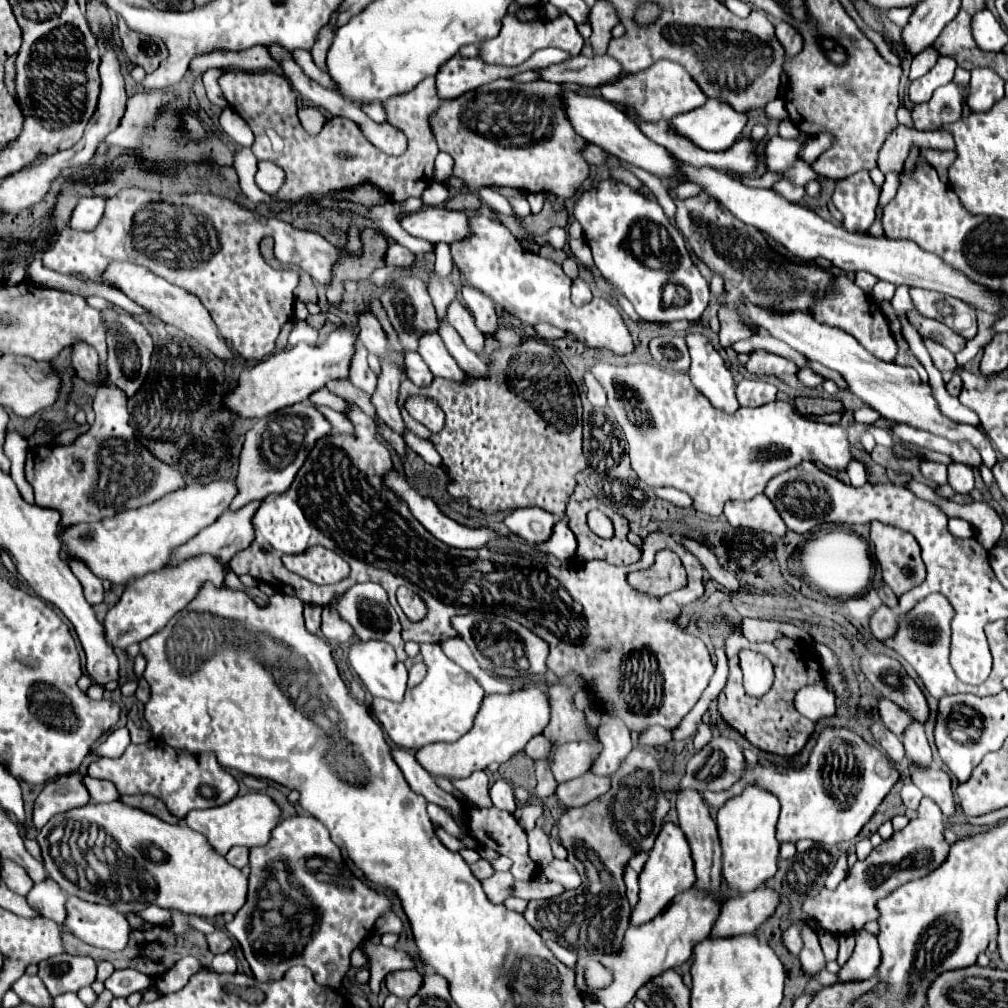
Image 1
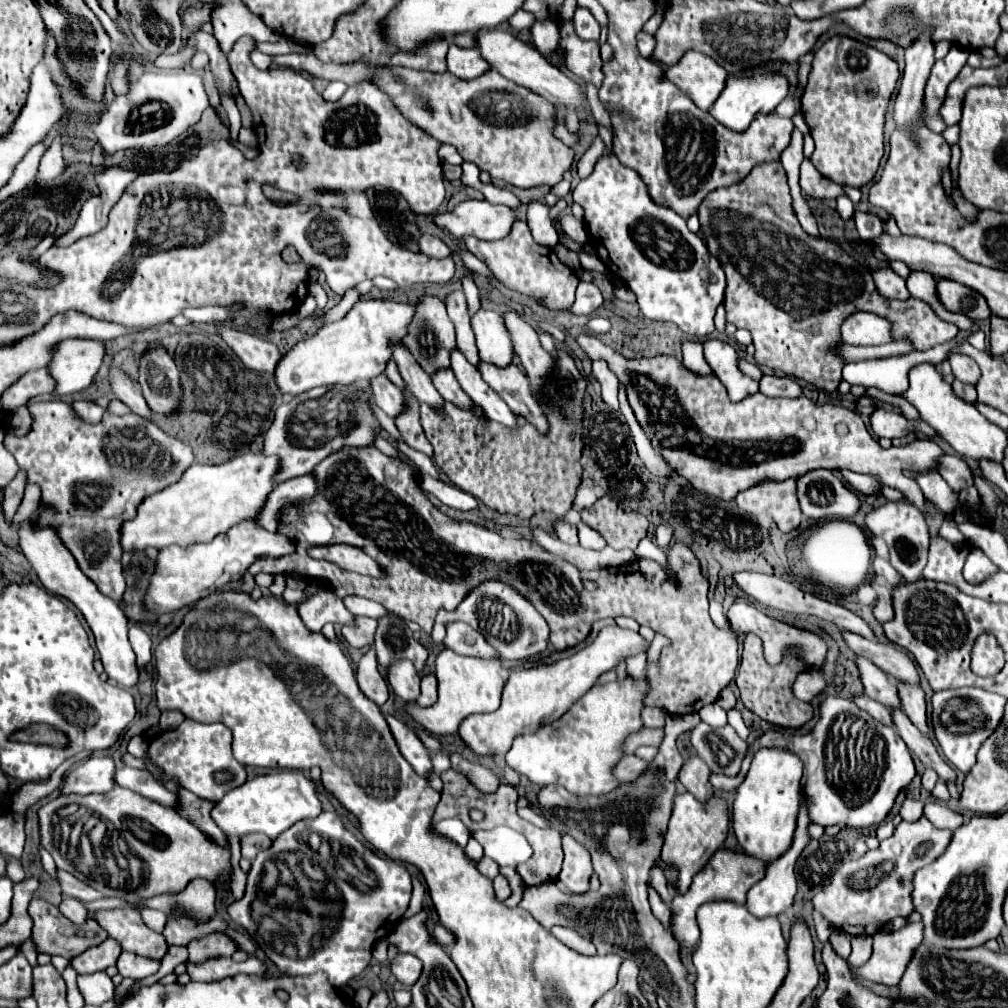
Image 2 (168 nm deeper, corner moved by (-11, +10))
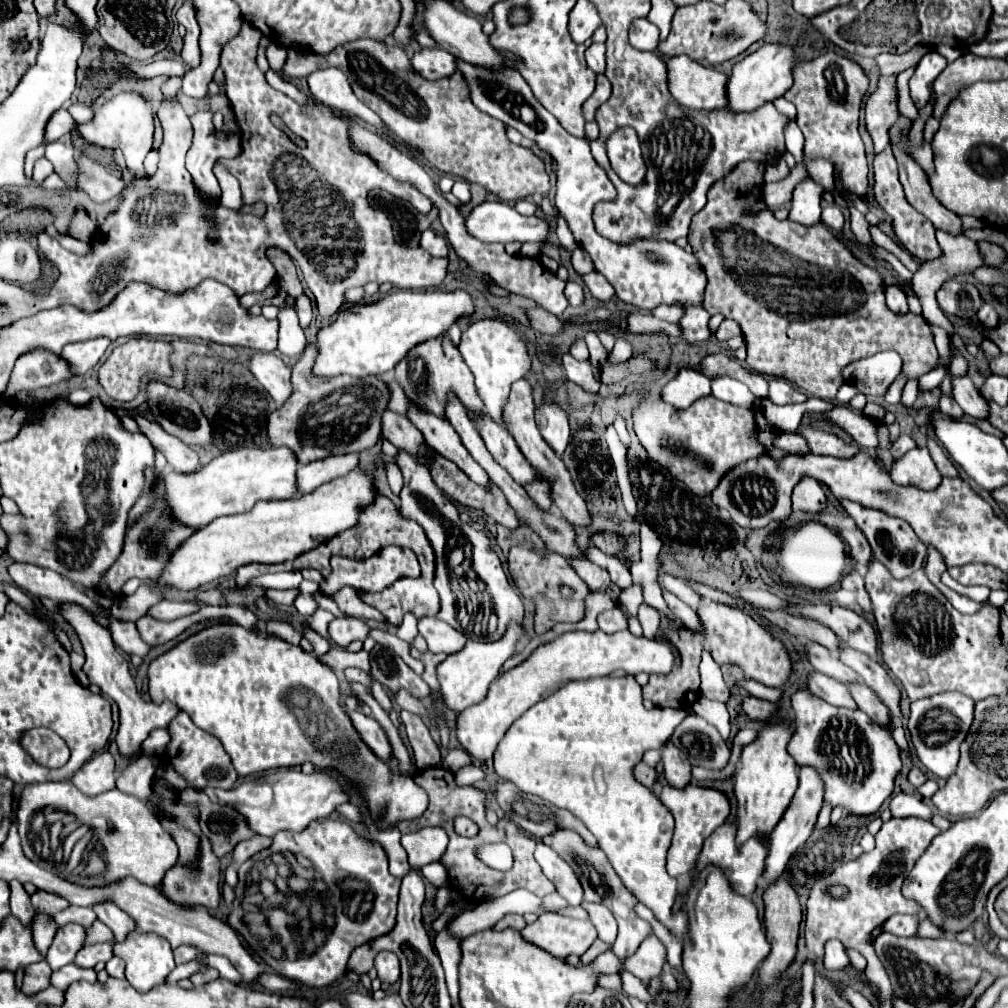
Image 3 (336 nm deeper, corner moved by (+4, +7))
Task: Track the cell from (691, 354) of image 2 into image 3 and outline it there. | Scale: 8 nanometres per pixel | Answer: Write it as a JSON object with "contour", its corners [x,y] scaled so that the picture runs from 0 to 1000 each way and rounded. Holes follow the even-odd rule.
{"contour":[[[676,367],[672,375],[662,379],[658,385],[658,399],[670,407],[680,407],[699,393],[705,393],[705,379],[689,367]]]}

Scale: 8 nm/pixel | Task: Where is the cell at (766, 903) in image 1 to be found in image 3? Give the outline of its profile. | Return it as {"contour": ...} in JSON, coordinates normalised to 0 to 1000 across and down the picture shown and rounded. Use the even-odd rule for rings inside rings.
{"contour":[[[795,760],[793,762],[793,782],[787,790],[787,798],[783,798],[779,810],[773,813],[773,817],[769,819],[769,823],[761,831],[761,841],[763,841],[761,863],[759,863],[759,873],[761,875],[767,875],[771,869],[775,869],[775,865],[779,863],[779,857],[783,855],[783,851],[805,829],[805,825],[809,821],[809,815],[811,815],[811,808],[816,800],[816,786],[818,786],[818,778],[816,778],[813,766],[807,760]]]}

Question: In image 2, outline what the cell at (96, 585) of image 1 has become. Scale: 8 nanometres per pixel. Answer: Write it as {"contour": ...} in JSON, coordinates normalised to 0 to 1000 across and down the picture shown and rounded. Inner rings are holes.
{"contour":[[[42,398],[30,402],[28,406],[34,414],[32,428],[24,434],[6,432],[4,441],[16,453],[20,465],[28,467],[28,479],[40,481],[42,497],[52,501],[50,507],[40,509],[36,523],[56,523],[60,535],[75,553],[77,563],[95,578],[99,588],[119,596],[125,584],[123,566],[119,561],[119,521],[135,511],[135,501],[143,493],[161,487],[183,471],[183,467],[192,459],[190,443],[133,410],[123,414],[105,412],[97,422],[89,422],[79,418],[63,398]]]}

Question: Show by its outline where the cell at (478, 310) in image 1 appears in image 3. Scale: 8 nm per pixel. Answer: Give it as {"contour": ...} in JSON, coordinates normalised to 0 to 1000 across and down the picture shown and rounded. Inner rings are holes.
{"contour":[[[535,401],[531,417],[539,437],[557,452],[566,437],[563,411],[557,405],[549,405],[549,401]]]}

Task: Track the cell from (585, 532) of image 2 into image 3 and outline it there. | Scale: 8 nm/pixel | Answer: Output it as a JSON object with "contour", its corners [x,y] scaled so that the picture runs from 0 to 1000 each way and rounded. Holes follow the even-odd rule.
{"contour":[[[590,542],[582,544],[582,546],[580,546],[580,550],[582,550],[582,556],[586,556],[586,558],[590,558],[592,562],[600,563],[600,565],[604,567],[604,571],[606,571],[608,579],[612,579],[614,583],[624,583],[624,581],[628,579],[624,563],[622,563],[620,560],[616,560],[610,552],[604,552],[604,550],[596,548],[596,546],[594,546],[594,544],[590,544]]]}

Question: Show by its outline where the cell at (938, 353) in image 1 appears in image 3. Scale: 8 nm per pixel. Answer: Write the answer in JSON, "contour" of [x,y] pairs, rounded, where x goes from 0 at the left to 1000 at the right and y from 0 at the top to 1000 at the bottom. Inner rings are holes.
{"contour":[[[953,373],[945,375],[945,391],[949,401],[955,405],[957,411],[961,411],[967,417],[979,417],[981,415],[981,401],[977,395],[973,395],[971,387],[965,383],[963,375]]]}

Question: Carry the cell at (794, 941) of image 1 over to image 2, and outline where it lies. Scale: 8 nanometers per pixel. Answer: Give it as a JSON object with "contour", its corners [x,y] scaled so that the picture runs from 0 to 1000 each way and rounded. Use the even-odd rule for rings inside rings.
{"contour":[[[808,902],[808,906],[806,906],[806,912],[808,912],[808,922],[810,922],[812,934],[813,934],[813,936],[819,936],[821,930],[823,930],[823,926],[825,926],[825,918],[823,918],[810,902]]]}

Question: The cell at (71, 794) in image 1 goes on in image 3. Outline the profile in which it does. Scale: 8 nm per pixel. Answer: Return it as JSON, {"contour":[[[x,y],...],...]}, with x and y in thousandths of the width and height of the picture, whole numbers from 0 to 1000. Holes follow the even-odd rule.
{"contour":[[[104,744],[94,748],[84,760],[72,770],[72,778],[86,790],[96,790],[114,782],[114,756],[112,750]]]}

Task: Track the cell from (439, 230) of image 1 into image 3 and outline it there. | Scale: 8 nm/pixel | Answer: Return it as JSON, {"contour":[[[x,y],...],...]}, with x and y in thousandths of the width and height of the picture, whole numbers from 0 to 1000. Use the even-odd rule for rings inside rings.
{"contour":[[[479,200],[463,216],[463,226],[479,240],[543,240],[545,218],[539,214],[517,214],[509,202]]]}

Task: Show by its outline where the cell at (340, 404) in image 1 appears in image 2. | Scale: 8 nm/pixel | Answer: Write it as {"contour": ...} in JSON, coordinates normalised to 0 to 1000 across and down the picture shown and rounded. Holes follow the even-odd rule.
{"contour":[[[369,400],[369,408],[371,408],[371,412],[373,412],[373,416],[377,418],[377,424],[389,434],[389,436],[393,436],[393,434],[397,434],[397,430],[395,430],[395,426],[393,426],[393,422],[391,422],[391,418],[389,416],[385,416],[385,412],[381,410],[381,408],[377,408],[375,404],[373,404],[373,400]]]}

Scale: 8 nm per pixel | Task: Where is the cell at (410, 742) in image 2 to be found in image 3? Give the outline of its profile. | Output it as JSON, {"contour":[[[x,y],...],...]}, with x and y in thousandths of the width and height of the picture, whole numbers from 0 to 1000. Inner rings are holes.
{"contour":[[[356,704],[344,706],[344,710],[346,710],[348,718],[352,720],[354,728],[358,730],[358,734],[368,742],[368,746],[370,746],[376,754],[386,756],[390,744],[388,744],[388,738],[386,738],[384,730],[382,730],[380,722],[374,718],[374,714],[372,714],[372,712],[366,712],[366,710],[362,710],[362,708],[358,708]]]}

